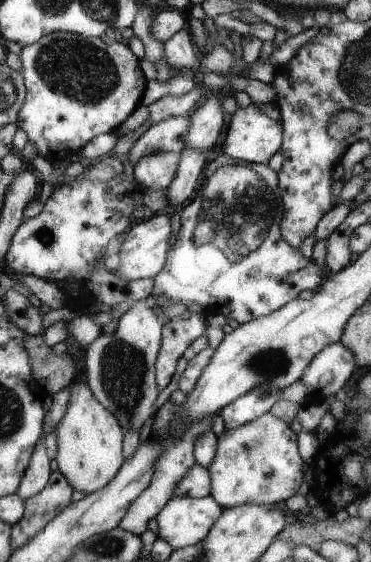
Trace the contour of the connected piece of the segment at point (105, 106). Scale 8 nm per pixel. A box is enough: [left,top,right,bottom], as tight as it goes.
[17,32,147,162]

